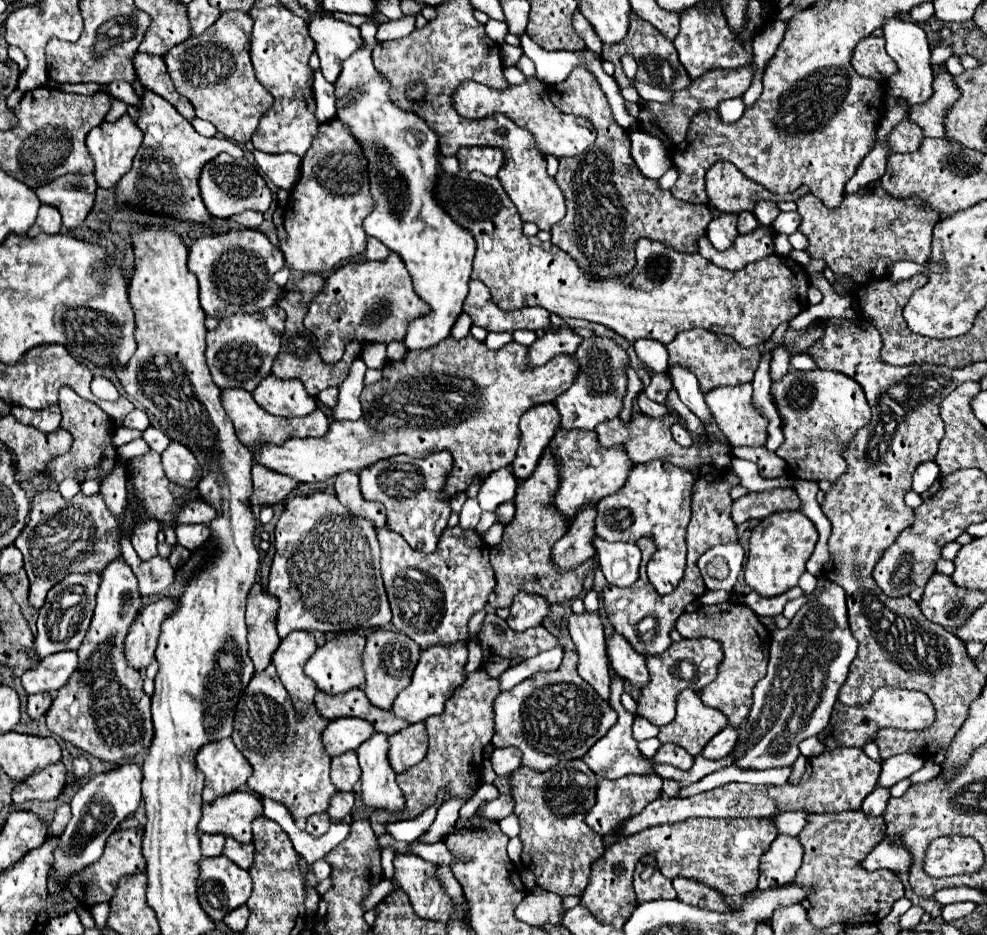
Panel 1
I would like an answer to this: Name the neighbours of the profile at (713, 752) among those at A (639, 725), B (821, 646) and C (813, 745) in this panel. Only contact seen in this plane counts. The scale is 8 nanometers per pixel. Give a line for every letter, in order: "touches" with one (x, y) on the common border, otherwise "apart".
A: apart
B: touches (736, 741)
C: apart

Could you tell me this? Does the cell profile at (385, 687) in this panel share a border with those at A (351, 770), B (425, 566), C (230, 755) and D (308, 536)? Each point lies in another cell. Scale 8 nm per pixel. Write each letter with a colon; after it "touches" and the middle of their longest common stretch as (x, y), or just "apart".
A: apart
B: touches (408, 637)
C: apart
D: touches (378, 628)

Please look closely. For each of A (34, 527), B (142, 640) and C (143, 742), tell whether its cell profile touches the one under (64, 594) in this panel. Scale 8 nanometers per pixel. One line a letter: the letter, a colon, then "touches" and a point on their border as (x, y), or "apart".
A: touches (63, 579)
B: apart
C: touches (93, 611)

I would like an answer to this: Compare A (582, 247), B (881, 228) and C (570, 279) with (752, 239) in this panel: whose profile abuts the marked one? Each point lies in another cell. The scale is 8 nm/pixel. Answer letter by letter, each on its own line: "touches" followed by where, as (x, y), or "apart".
A: touches (697, 242)
B: apart
C: touches (731, 269)

